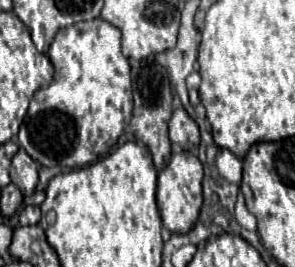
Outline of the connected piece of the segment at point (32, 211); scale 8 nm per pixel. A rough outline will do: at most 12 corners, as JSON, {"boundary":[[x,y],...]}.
{"boundary":[[27,205],[19,213],[21,225],[39,223],[41,209]]}

